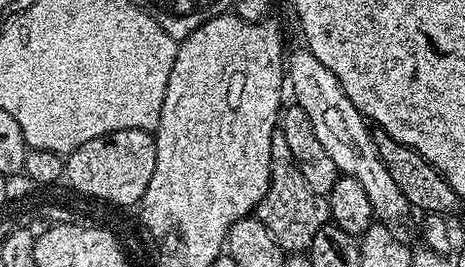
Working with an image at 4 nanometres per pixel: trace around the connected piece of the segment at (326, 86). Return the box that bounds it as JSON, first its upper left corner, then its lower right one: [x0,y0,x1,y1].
[286,46,410,222]

